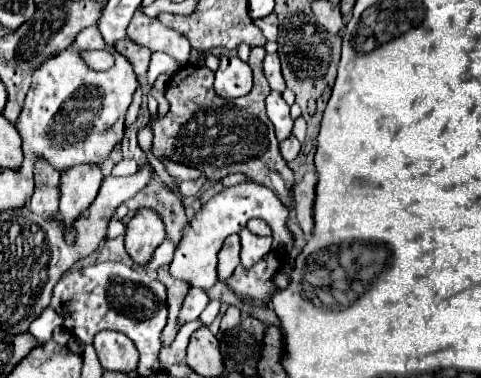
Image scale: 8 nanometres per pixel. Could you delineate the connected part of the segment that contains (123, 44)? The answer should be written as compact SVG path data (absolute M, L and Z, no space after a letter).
M122 38L122 40L116 42L116 50L118 50L120 54L124 54L124 56L132 62L136 76L146 74L146 70L148 70L148 62L150 62L150 54L152 54L148 48L138 46L138 44L132 42L130 38Z

